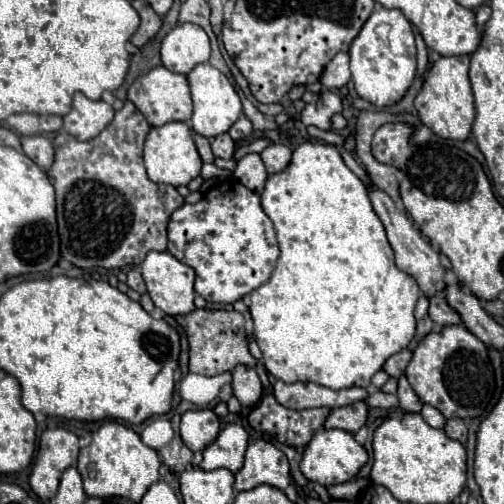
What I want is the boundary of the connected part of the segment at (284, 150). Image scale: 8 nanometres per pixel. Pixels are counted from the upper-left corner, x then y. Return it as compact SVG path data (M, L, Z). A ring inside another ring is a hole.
M268 145L262 153L260 153L268 175L274 175L282 169L286 169L286 165L290 163L292 157L292 149L286 145Z

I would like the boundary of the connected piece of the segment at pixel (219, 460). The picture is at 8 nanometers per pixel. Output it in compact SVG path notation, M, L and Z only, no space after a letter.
M228 423L220 435L202 451L200 467L206 471L212 469L230 469L236 473L244 463L244 451L248 447L248 433L242 425Z

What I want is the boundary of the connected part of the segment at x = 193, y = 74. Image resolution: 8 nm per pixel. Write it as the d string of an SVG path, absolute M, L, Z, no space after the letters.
M202 63L188 73L188 83L192 91L192 101L194 101L194 113L190 119L194 133L204 135L208 139L216 137L218 133L226 133L232 127L232 123L242 115L240 97L232 87L232 83L226 79L226 75L216 67L212 67L210 63Z

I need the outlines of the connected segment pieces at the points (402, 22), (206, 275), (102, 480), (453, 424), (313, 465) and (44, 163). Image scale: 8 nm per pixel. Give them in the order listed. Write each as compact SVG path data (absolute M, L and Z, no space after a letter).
M380 9L370 15L370 19L364 23L360 35L350 45L350 71L356 85L356 93L378 105L392 105L400 101L406 93L406 89L414 81L416 73L416 45L414 45L414 33L408 19L398 9Z
M238 181L234 187L224 189L222 185L210 189L196 205L182 205L176 209L168 223L168 251L182 263L196 271L196 293L212 303L234 303L254 291L258 285L270 279L276 259L280 255L276 233L270 217L260 207L258 193L246 189Z
M105 420L92 435L88 447L80 449L78 473L84 481L84 491L88 497L126 497L140 503L146 489L160 479L158 453L144 445L132 429L115 420Z
M458 417L446 421L446 425L444 425L444 433L446 433L450 439L456 439L456 441L460 441L460 443L466 443L466 435L468 435L468 431L466 431L464 421L458 419Z
M320 429L318 433L314 433L312 441L304 449L300 471L308 481L316 481L328 487L328 485L352 481L366 461L368 461L368 453L362 445L356 443L352 433L346 433L342 429Z
M30 135L30 137L20 137L22 141L22 151L44 171L50 169L52 161L54 161L54 147L52 143L42 137L42 135Z

